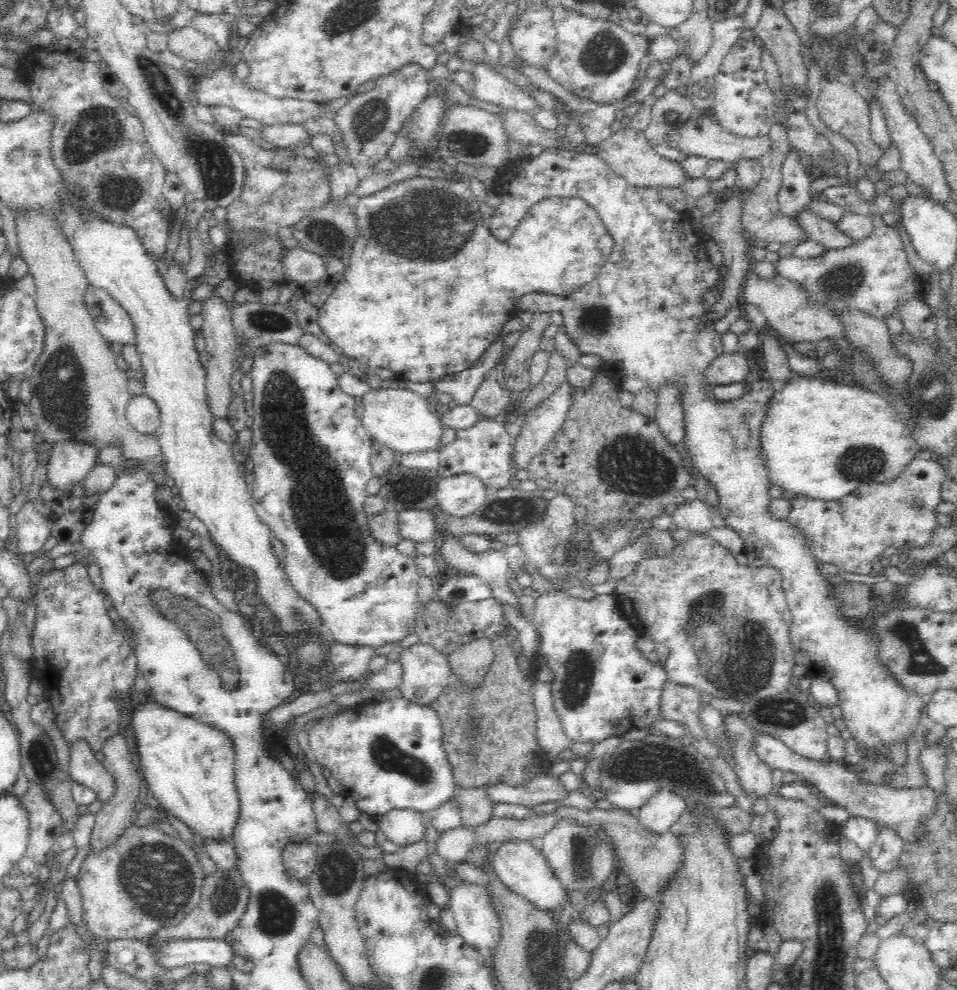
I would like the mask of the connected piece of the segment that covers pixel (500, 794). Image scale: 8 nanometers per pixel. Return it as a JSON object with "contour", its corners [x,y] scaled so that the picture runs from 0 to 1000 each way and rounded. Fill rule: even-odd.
{"contour":[[[574,780],[562,782],[555,790],[539,795],[520,792],[510,795],[509,800],[513,808],[518,811],[539,812],[550,816],[564,816],[566,812],[587,809],[592,806],[591,798],[585,789]]]}

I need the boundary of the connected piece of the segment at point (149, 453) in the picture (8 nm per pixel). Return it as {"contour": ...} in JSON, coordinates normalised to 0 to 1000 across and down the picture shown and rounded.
{"contour":[[[21,214],[15,220],[15,224],[22,259],[28,266],[29,274],[36,278],[39,313],[48,331],[47,352],[39,368],[28,377],[30,389],[33,390],[33,408],[30,407],[29,412],[33,414],[31,418],[37,424],[40,436],[45,439],[44,444],[55,449],[63,444],[78,442],[87,446],[99,446],[103,453],[109,453],[113,448],[126,448],[130,453],[130,463],[139,466],[139,473],[159,474],[165,491],[171,489],[175,482],[169,471],[170,459],[166,443],[142,436],[134,426],[131,414],[138,400],[133,393],[134,378],[123,372],[121,360],[115,354],[113,344],[98,328],[89,302],[94,287],[86,270],[80,266],[69,239],[55,224],[55,218],[47,214],[31,216]]]}

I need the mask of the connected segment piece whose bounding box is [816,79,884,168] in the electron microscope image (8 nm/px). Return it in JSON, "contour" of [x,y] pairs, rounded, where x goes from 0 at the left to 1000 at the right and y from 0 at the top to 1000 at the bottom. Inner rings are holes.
{"contour":[[[862,81],[853,99],[853,109],[856,120],[869,132],[882,137],[897,151],[898,166],[900,169],[917,167],[924,158],[924,151],[915,145],[909,138],[909,109],[908,105],[894,93],[891,84],[880,85],[878,81]]]}

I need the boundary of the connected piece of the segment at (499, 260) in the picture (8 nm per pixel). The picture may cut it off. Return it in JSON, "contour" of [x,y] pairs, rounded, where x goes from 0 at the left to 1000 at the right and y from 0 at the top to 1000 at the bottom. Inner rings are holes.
{"contour":[[[438,177],[435,180],[420,182],[416,186],[410,186],[410,188],[400,190],[391,196],[375,200],[369,212],[373,233],[363,261],[361,274],[351,291],[349,291],[349,295],[343,299],[343,303],[339,305],[332,315],[332,326],[339,340],[356,352],[362,362],[365,362],[366,365],[375,366],[385,375],[402,372],[409,374],[415,382],[424,386],[438,388],[454,386],[483,376],[483,374],[489,374],[499,366],[504,358],[508,356],[508,352],[520,343],[527,328],[542,317],[541,306],[544,305],[546,300],[566,299],[567,297],[591,299],[591,297],[604,293],[609,287],[615,286],[626,276],[638,256],[641,242],[637,235],[630,228],[625,215],[607,200],[577,198],[577,200],[564,202],[564,205],[553,210],[548,220],[537,231],[534,239],[529,242],[520,242],[520,239],[514,238],[513,232],[504,222],[501,208],[502,205],[491,192],[489,184],[460,179],[454,181]],[[495,309],[504,309],[504,317]]]}

